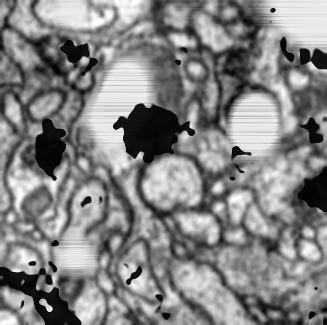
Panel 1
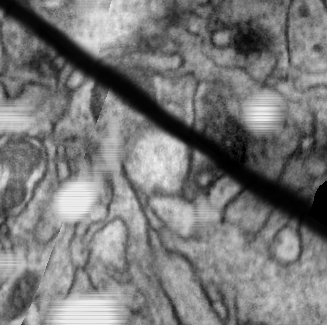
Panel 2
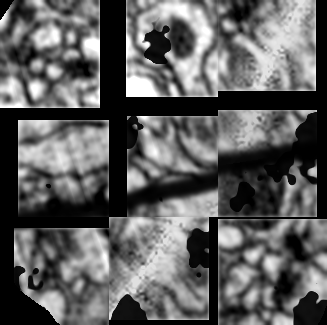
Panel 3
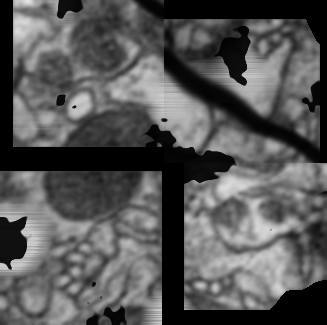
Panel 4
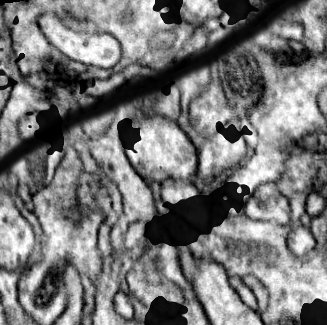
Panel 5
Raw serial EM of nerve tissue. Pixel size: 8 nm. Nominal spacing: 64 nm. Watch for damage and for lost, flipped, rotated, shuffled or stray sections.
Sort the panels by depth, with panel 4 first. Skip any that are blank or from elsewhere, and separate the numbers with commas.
4, 3, 1, 2, 5

